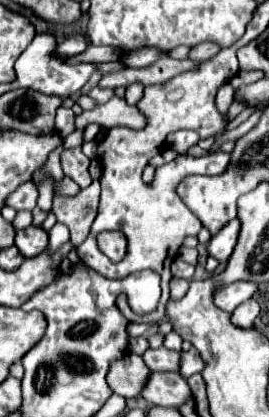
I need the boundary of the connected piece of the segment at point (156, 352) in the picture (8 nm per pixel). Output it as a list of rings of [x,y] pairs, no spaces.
[[[167,347],[147,349],[143,353],[143,361],[151,371],[179,371],[179,353]]]

